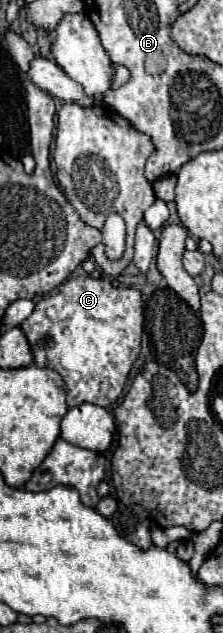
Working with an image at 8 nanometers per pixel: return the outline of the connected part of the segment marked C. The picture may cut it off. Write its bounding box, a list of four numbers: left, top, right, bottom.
[19,273,143,409]

